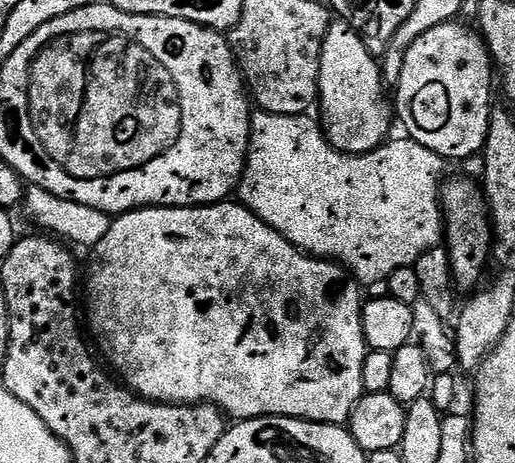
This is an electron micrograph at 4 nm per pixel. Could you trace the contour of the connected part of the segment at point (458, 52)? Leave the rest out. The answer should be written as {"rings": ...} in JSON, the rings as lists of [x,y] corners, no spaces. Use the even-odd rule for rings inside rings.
{"rings":[[[462,21],[446,22],[437,28],[429,28],[417,40],[406,47],[403,63],[397,71],[399,83],[393,94],[393,110],[397,122],[404,126],[406,137],[417,144],[429,148],[434,154],[444,160],[460,158],[466,160],[476,157],[482,151],[489,124],[491,123],[491,74],[493,78],[493,63],[487,49],[487,43],[474,29],[466,30]]]}

